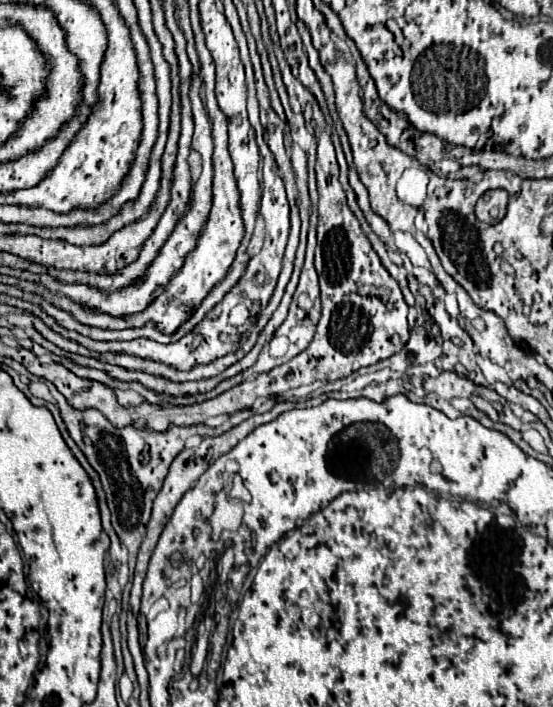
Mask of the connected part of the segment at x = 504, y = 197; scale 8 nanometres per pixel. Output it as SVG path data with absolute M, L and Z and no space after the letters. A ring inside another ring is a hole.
M504 190L488 192L476 204L476 218L486 224L500 222L506 214L506 204L508 204L508 194Z

